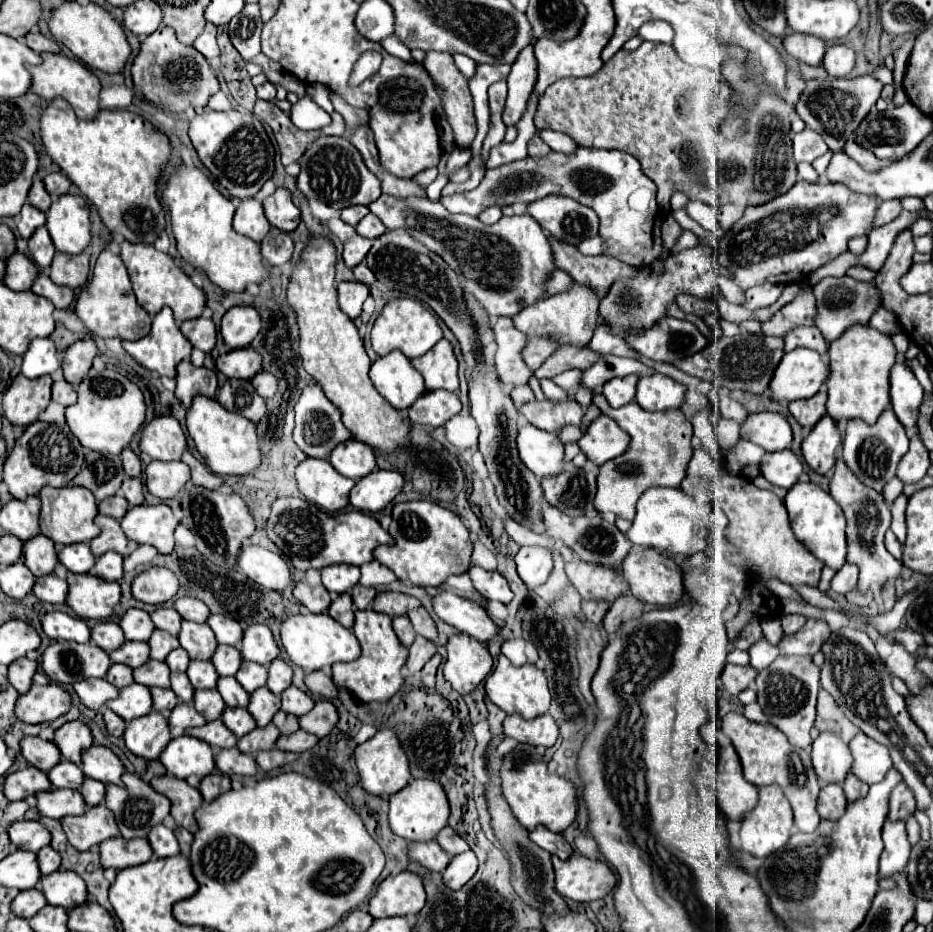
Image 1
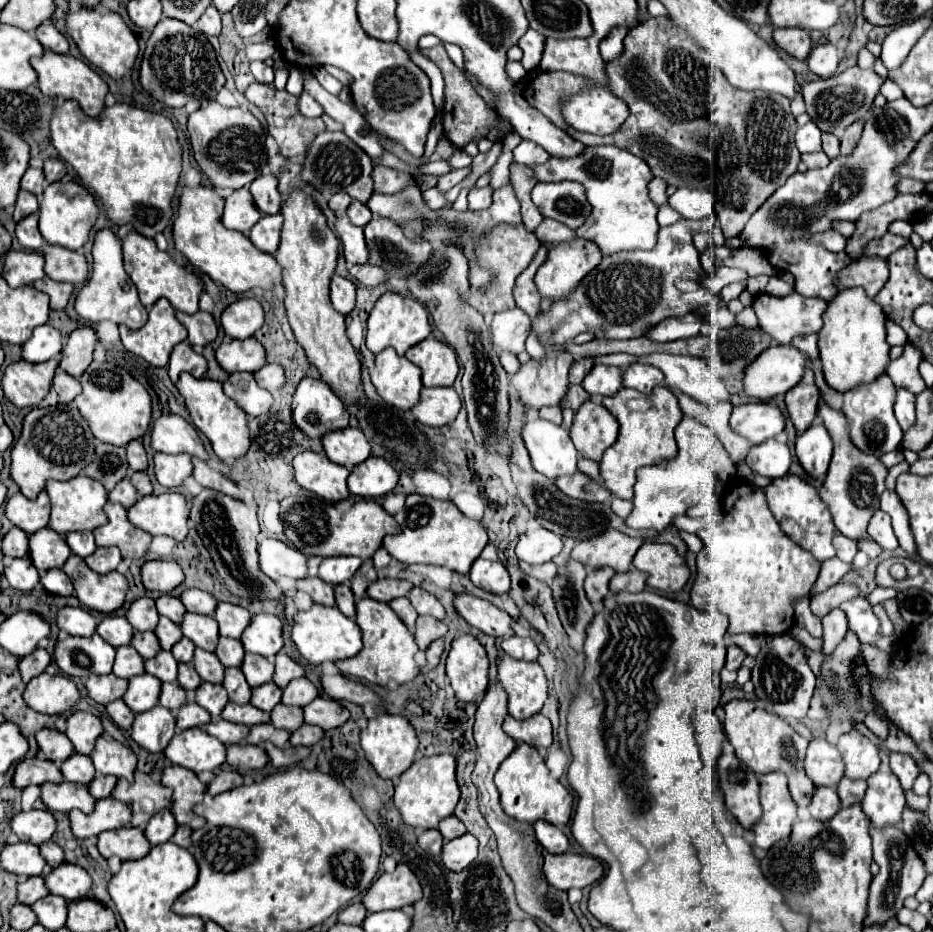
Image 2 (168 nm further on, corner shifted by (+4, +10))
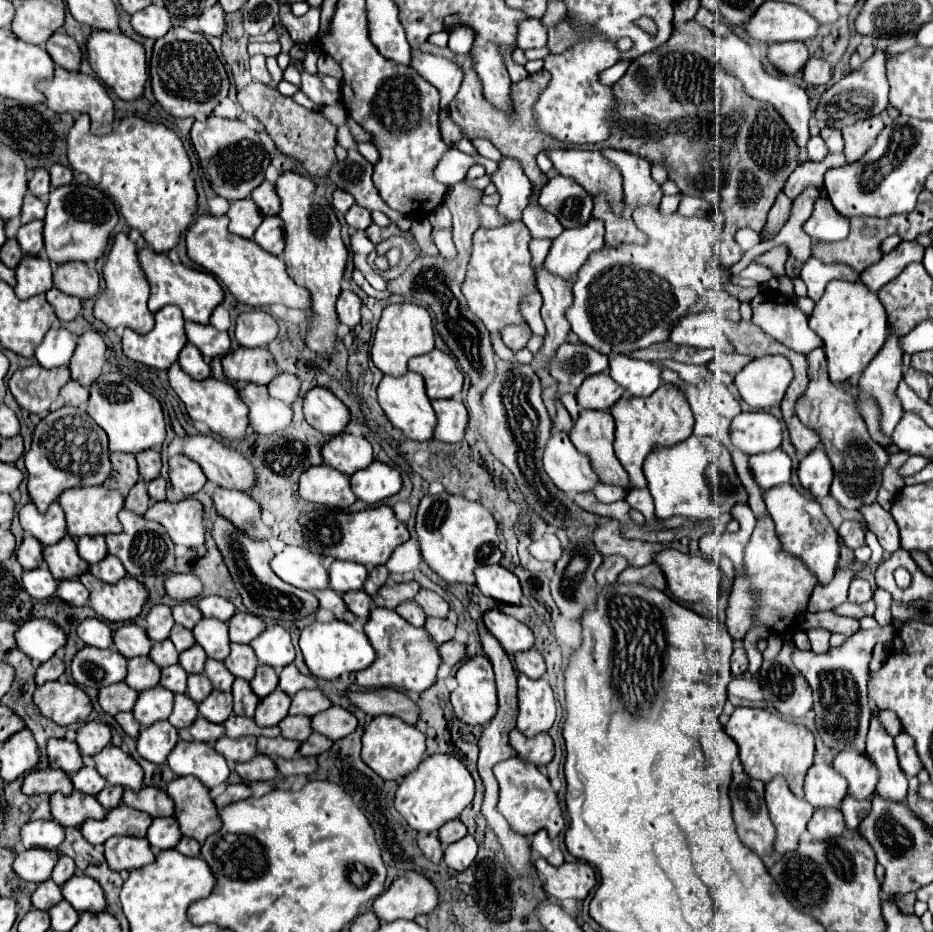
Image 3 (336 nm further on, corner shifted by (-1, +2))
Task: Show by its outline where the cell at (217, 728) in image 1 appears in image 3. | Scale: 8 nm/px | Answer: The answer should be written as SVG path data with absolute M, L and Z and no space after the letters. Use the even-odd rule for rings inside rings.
M223 736L215 742L215 750L221 756L225 756L227 762L237 764L237 762L247 762L257 754L255 742L257 742L255 736L243 736L243 738L237 738L237 740L231 740L231 738Z

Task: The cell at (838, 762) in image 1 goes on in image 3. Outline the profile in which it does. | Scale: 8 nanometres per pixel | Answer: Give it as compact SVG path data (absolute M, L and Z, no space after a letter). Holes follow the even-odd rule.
M815 762L805 776L805 800L813 808L839 808L847 794L847 780L831 764Z

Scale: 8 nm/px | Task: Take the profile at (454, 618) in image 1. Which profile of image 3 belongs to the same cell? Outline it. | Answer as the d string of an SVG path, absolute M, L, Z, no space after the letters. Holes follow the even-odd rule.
M489 610L483 616L483 622L487 630L499 640L503 650L507 654L523 652L533 646L533 632L527 624L499 612L499 610Z

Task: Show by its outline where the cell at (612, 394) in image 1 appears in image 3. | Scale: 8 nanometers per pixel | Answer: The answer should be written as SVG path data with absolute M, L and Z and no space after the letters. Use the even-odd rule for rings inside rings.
M601 372L583 380L577 390L577 402L583 408L609 410L621 398L623 392L625 390L607 372Z

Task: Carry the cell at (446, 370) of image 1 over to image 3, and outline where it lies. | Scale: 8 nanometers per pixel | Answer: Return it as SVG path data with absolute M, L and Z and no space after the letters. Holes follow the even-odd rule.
M431 350L429 354L421 354L409 360L409 370L417 372L425 380L427 396L431 400L453 398L461 392L463 374L457 368L455 360L441 350Z

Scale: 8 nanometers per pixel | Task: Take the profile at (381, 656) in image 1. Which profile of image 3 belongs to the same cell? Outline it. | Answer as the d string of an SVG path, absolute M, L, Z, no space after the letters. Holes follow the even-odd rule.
M373 608L369 622L365 624L365 634L373 644L377 658L369 668L353 672L351 682L363 688L401 688L413 692L423 692L435 684L437 670L443 660L439 656L439 646L435 644L435 640L431 640L425 628L407 624L407 620L403 620L395 610Z

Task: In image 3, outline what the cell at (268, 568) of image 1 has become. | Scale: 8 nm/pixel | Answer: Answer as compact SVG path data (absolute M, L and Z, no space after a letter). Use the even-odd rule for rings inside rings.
M285 546L285 550L281 554L277 554L271 562L273 572L285 580L287 584L301 588L301 590L321 590L329 586L329 572L325 570L323 562L321 562L321 554L311 552L307 546Z

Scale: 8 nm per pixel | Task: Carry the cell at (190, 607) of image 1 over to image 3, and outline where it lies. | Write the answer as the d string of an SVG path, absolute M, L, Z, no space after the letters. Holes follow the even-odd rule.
M207 596L199 600L199 610L203 612L205 618L217 618L217 620L229 620L235 614L235 606L221 596Z

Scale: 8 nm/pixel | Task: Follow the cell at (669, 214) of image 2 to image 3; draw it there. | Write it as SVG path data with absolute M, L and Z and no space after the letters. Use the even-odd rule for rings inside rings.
M675 194L675 196L663 196L663 198L661 198L661 204L659 204L661 212L665 212L665 214L675 212L675 210L677 210L677 206L679 206L679 202L681 202L681 198L683 198L683 194Z

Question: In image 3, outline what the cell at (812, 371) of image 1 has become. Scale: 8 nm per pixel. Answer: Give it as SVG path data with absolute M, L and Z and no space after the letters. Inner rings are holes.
M785 356L753 358L737 376L739 396L753 408L765 410L779 406L787 386L793 380L793 368Z

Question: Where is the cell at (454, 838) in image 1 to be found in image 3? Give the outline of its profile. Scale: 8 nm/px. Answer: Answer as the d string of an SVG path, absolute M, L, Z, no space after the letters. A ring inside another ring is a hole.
M451 820L439 828L439 840L443 846L449 846L461 840L465 834L467 834L467 828L461 824L461 820Z

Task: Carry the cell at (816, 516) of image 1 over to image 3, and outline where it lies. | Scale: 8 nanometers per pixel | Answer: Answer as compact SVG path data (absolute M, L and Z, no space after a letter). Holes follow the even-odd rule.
M791 484L775 486L769 492L765 492L763 498L775 522L775 532L777 538L781 540L783 550L799 558L817 576L819 584L827 584L831 576L835 576L835 566L839 560L839 542L837 542L837 532L823 514L819 502L805 498Z

